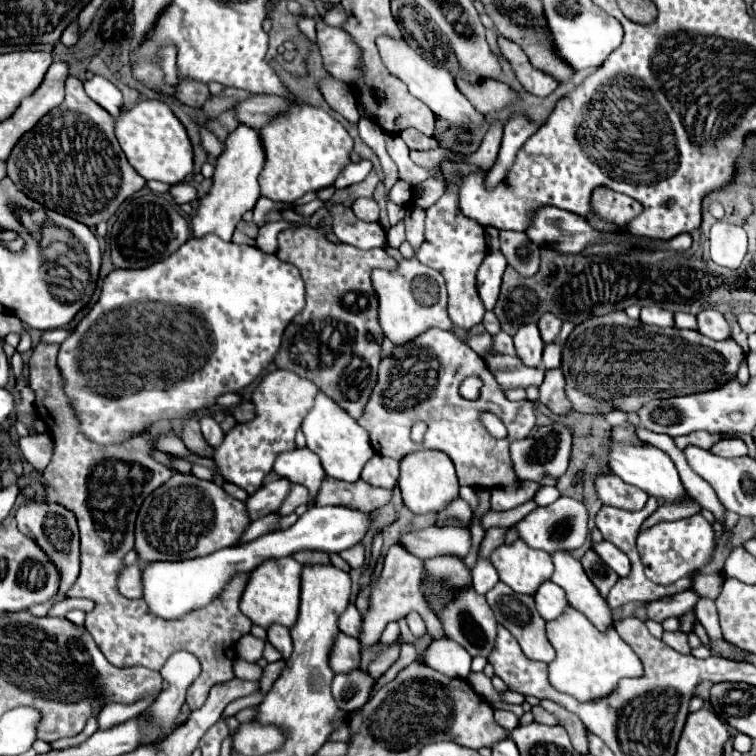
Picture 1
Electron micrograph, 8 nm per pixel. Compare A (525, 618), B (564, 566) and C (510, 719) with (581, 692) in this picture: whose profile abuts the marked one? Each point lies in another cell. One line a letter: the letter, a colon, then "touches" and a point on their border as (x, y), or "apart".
A: touches (549, 642)
B: touches (589, 619)
C: apart

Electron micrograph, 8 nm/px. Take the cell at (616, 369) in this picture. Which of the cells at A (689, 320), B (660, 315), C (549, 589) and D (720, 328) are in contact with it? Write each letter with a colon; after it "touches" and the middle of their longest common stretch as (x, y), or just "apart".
A: touches (685, 328)
B: touches (654, 325)
C: apart
D: touches (711, 337)

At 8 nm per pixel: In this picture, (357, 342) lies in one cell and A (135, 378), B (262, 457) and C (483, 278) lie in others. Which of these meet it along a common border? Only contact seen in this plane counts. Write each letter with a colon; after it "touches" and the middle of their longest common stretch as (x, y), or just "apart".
A: touches (304, 299)
B: touches (301, 377)
C: apart

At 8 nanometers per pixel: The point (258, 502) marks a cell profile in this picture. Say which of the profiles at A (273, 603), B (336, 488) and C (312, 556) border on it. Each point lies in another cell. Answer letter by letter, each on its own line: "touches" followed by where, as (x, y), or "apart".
A: apart
B: apart
C: apart

